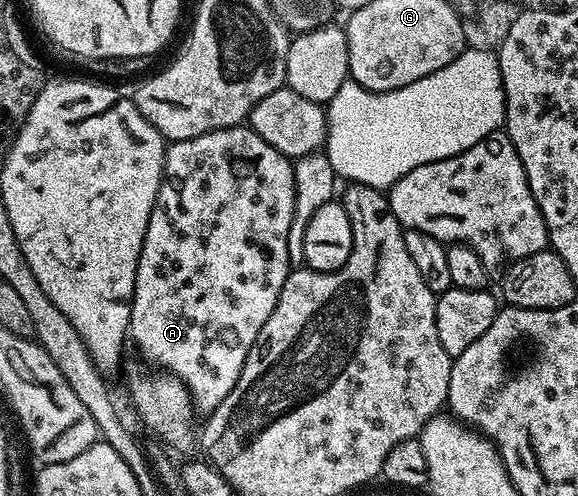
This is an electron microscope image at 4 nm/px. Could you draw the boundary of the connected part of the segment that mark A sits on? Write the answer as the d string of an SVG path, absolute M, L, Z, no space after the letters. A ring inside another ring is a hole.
M203 135L194 139L180 139L166 147L166 159L162 163L162 184L154 202L154 208L148 221L148 229L144 237L144 245L140 249L140 261L136 265L136 281L134 282L134 300L130 302L130 329L128 332L132 343L150 363L171 371L184 386L190 390L194 403L203 413L215 411L228 397L228 393L236 385L240 373L244 369L244 361L260 333L264 329L264 321L272 317L272 309L276 309L276 301L280 297L280 289L284 289L286 276L290 274L290 258L288 257L288 229L294 216L294 169L291 160L272 149L268 141L256 137L256 155L260 155L260 175L230 175L226 167L226 157L222 153L214 153L214 147L208 149L210 141Z

